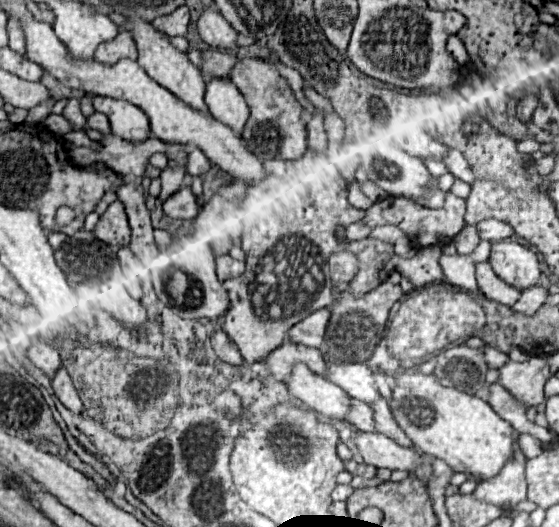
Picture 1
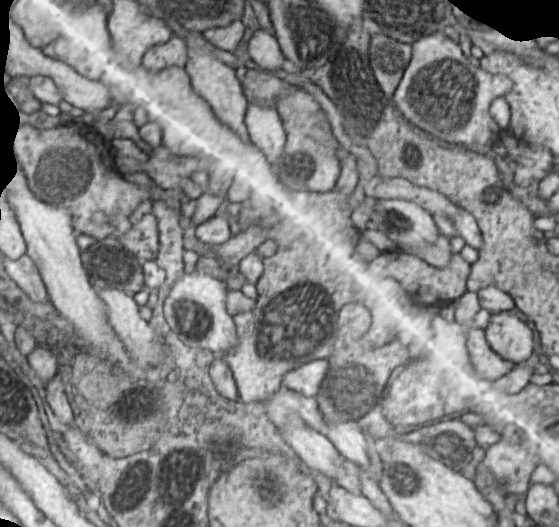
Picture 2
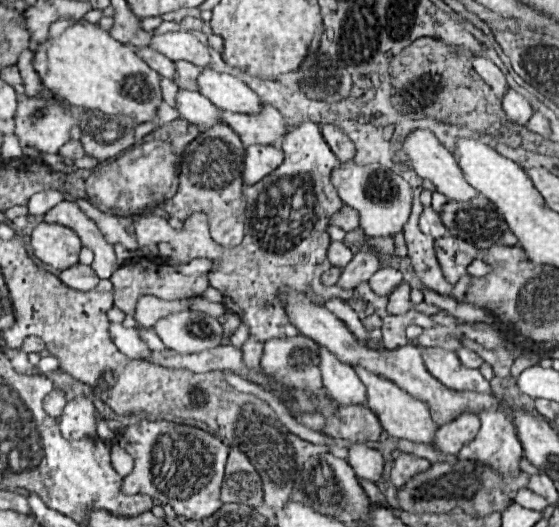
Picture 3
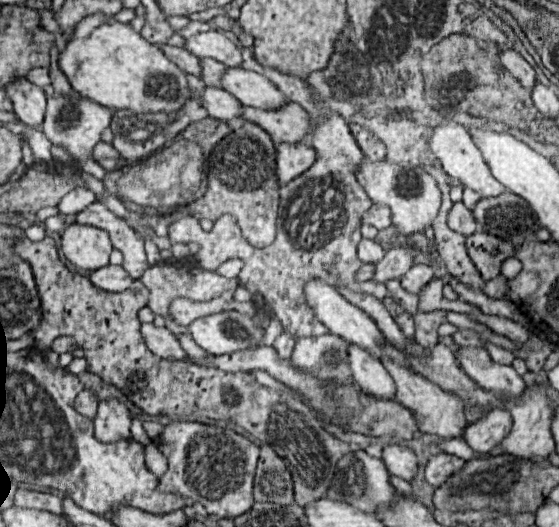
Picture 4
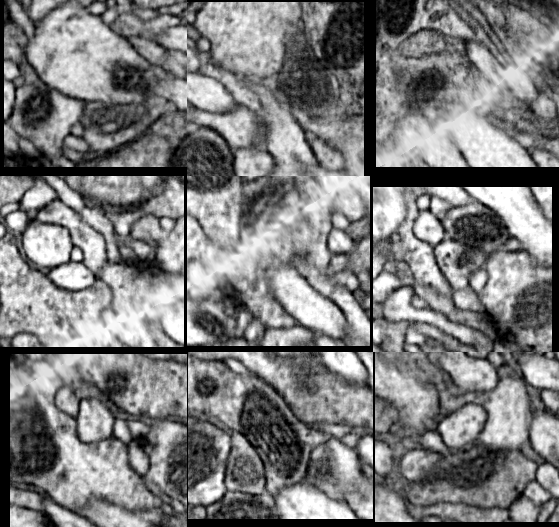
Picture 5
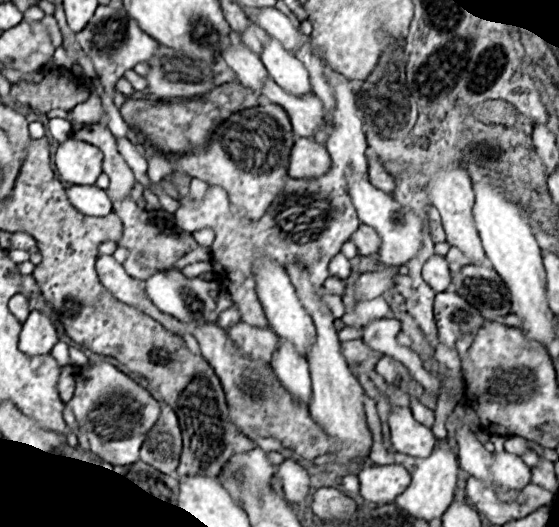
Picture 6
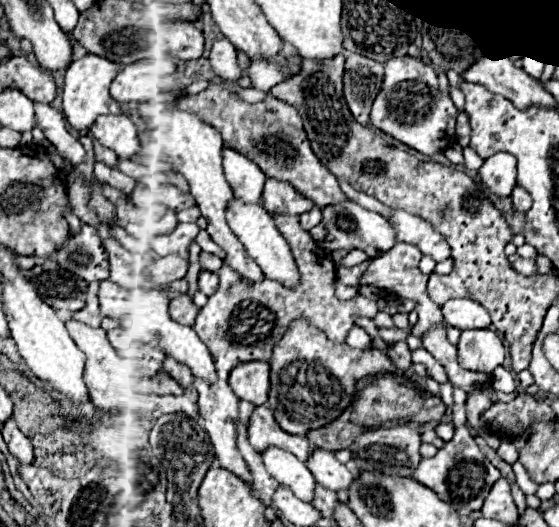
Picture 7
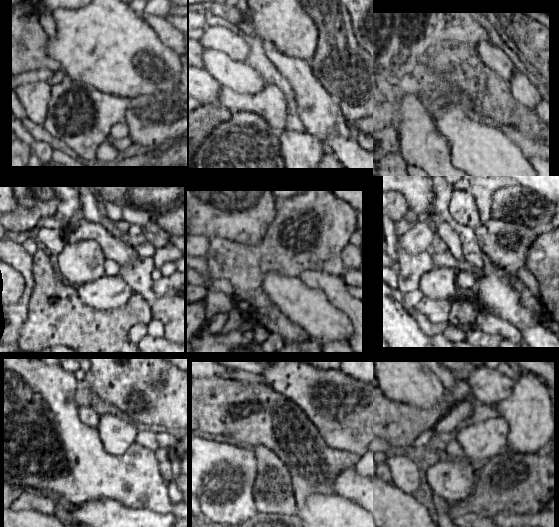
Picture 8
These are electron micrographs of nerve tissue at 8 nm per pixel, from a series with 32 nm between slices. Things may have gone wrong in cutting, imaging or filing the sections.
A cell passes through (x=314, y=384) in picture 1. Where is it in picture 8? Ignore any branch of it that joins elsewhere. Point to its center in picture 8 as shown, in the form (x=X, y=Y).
(x=240, y=77)

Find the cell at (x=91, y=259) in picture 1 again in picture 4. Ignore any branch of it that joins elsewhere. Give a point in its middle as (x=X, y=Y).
(x=510, y=217)

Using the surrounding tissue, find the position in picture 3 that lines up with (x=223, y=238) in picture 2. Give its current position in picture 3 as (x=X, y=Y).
(x=373, y=277)

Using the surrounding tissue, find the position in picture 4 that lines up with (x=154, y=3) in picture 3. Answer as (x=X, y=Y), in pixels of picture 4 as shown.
(x=183, y=3)

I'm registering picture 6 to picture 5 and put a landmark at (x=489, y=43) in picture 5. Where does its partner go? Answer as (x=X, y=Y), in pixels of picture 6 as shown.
(x=556, y=135)

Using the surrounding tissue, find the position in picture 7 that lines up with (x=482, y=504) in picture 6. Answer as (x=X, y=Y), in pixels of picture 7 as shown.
(x=35, y=74)

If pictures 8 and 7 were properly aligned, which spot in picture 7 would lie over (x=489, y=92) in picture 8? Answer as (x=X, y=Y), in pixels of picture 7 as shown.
(x=32, y=416)

